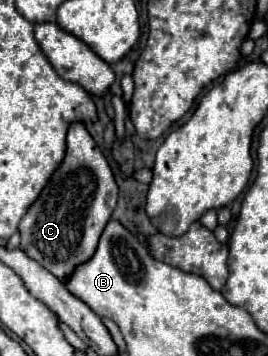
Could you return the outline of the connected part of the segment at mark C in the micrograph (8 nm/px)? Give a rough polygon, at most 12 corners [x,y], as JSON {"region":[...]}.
{"region":[[82,123],[20,221],[20,249],[64,281],[118,201]]}

